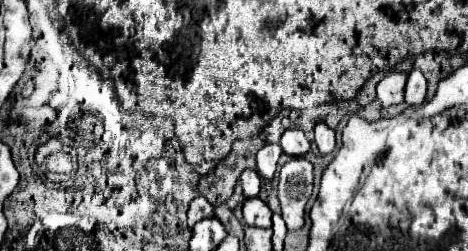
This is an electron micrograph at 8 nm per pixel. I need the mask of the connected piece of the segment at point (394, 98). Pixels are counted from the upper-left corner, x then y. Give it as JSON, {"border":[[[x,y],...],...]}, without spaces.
{"border":[[[393,71],[387,77],[383,77],[377,85],[377,99],[381,101],[383,107],[395,105],[403,101],[403,89],[407,83],[407,73]]]}

